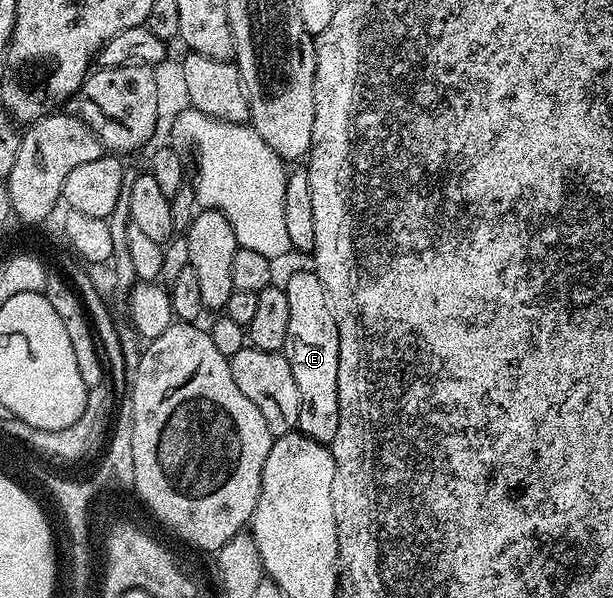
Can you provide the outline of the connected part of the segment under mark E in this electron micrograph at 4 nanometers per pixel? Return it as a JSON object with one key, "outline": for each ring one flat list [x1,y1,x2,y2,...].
{"outline":[[315,270,296,271,283,284,286,301,290,301,290,326,286,328,286,341,282,354,290,361,298,393,302,397,302,409,298,413,299,432,314,441,331,444,338,433,338,361,340,342,336,315,328,300,326,289]]}

